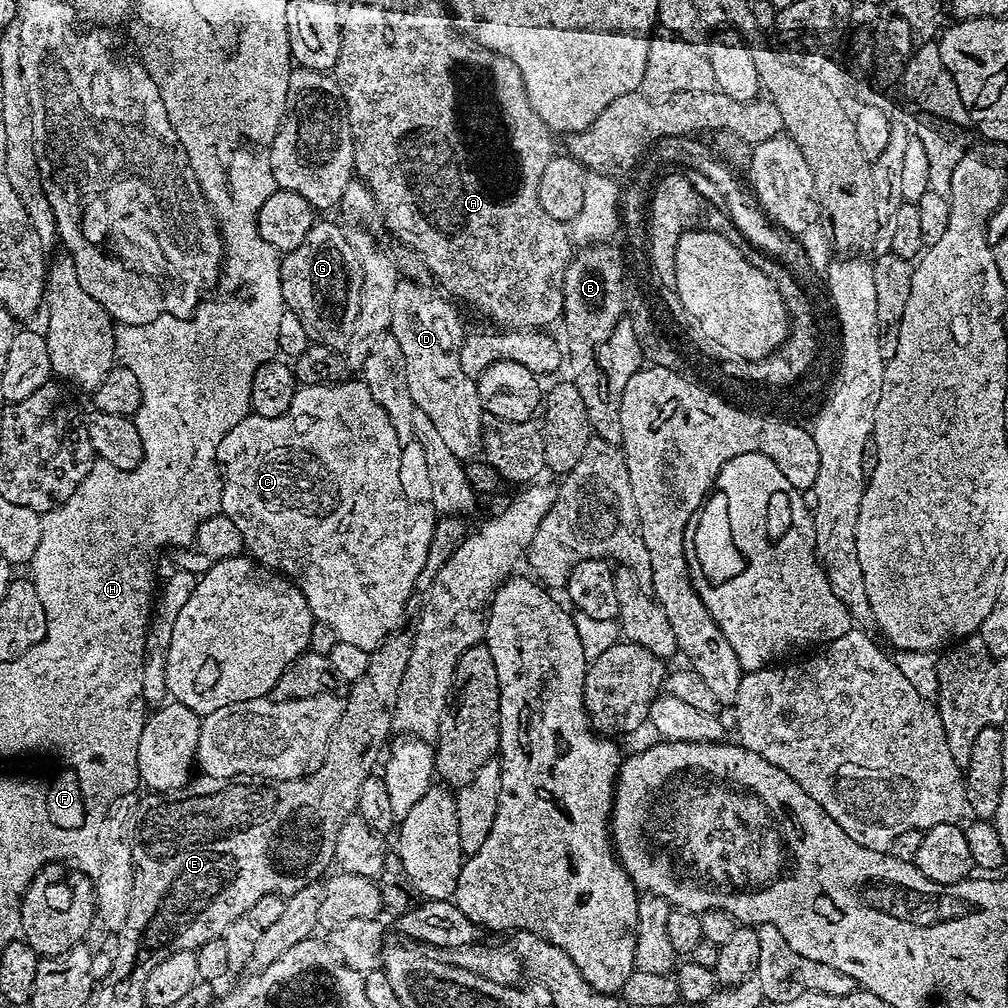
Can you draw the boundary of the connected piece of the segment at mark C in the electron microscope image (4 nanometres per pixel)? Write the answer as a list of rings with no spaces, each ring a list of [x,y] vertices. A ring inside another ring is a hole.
[[[345,378],[338,384],[306,384],[297,387],[290,406],[278,418],[245,414],[234,426],[230,426],[230,430],[226,430],[226,434],[216,441],[216,462],[220,470],[220,512],[230,518],[234,526],[238,526],[238,534],[242,534],[244,547],[251,559],[291,578],[298,590],[302,590],[315,623],[330,626],[337,641],[374,650],[385,643],[384,635],[403,618],[404,607],[416,588],[416,579],[423,574],[424,567],[429,567],[428,551],[432,545],[434,530],[438,527],[438,513],[431,506],[411,508],[408,505],[408,500],[404,497],[404,484],[400,481],[402,437],[390,422],[386,410],[382,410],[382,406],[374,402],[374,394],[370,394],[363,379],[352,379]]]

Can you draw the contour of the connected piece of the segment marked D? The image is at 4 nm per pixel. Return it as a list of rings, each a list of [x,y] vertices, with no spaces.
[[[401,279],[390,303],[390,334],[398,338],[402,350],[410,398],[414,398],[418,410],[434,422],[434,430],[442,437],[450,454],[465,462],[479,457],[482,452],[482,409],[476,381],[462,370],[457,352],[466,328],[460,325],[460,316],[452,302],[436,292],[412,280]]]

